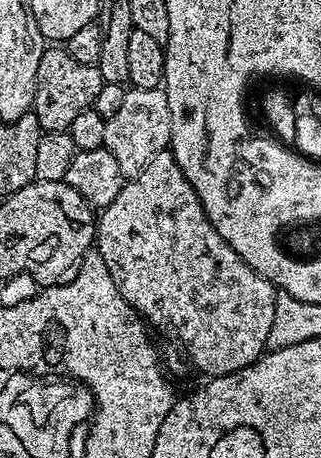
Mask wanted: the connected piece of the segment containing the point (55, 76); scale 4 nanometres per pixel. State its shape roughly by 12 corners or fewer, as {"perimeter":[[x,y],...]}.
{"perimeter":[[43,49],[32,113],[69,131],[93,107],[97,66]]}

